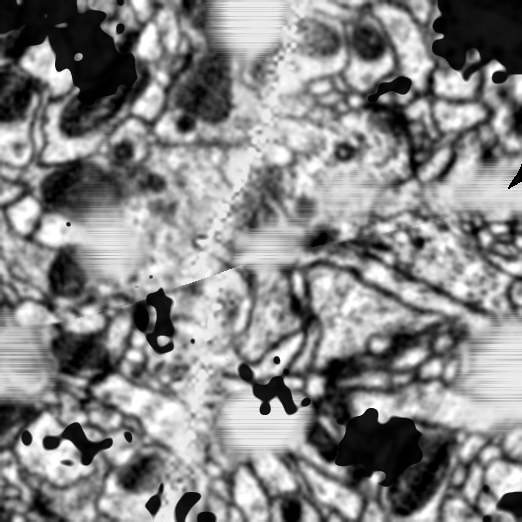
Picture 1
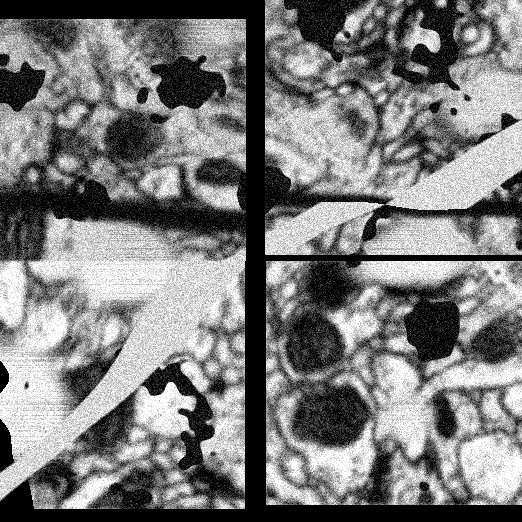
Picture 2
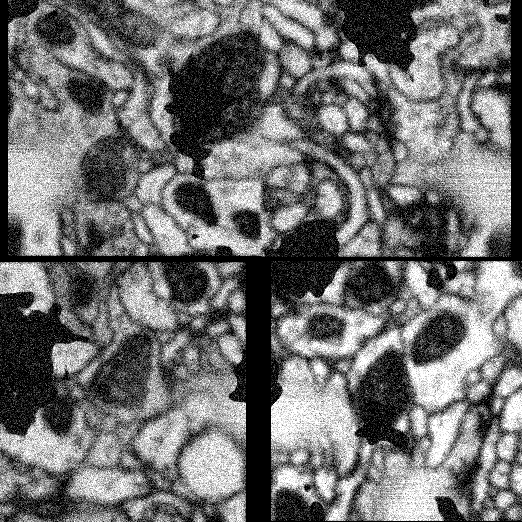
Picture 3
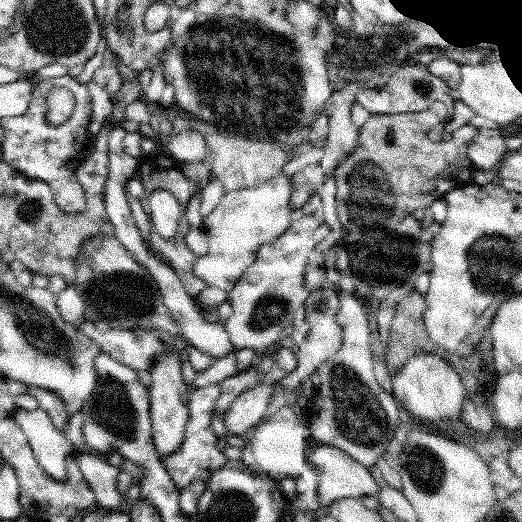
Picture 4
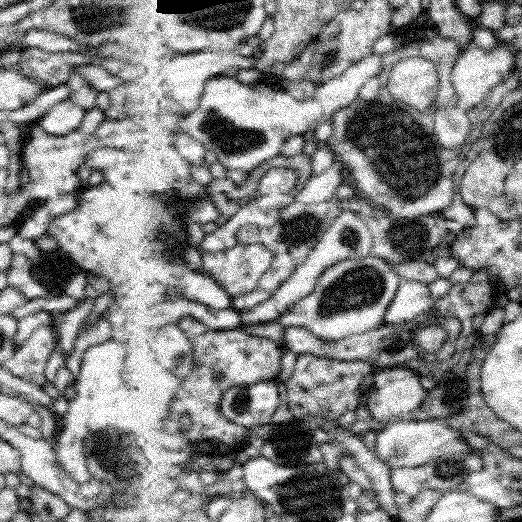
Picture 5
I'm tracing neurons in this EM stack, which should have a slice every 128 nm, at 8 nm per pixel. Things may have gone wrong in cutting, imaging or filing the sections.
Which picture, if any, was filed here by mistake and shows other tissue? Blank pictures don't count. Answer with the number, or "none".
none

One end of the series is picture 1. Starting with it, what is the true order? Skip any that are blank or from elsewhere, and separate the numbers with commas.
1, 2, 5, 3, 4

